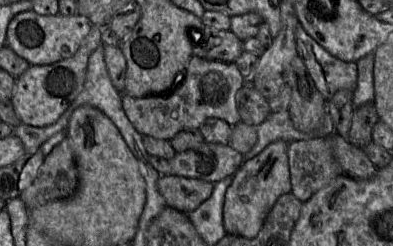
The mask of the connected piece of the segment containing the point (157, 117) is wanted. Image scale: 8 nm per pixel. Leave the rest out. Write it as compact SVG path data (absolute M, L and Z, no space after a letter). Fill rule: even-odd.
M193 55L184 71L180 86L168 97L133 97L122 94L123 109L136 130L144 136L171 140L177 133L189 129L200 128L210 117L216 117L228 122L231 126L241 122L236 104L236 93L246 84L236 63L207 60Z

